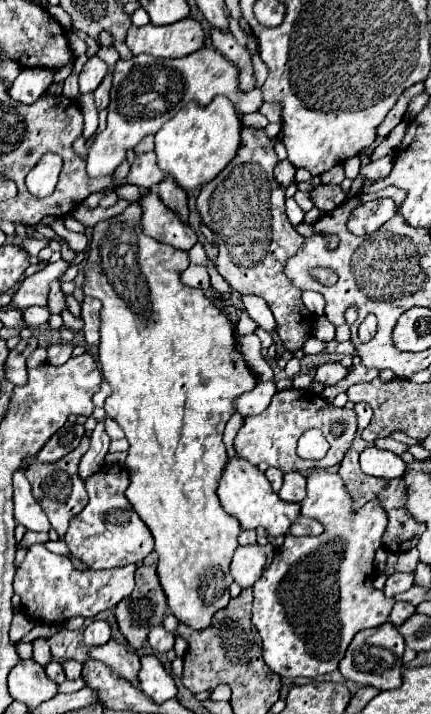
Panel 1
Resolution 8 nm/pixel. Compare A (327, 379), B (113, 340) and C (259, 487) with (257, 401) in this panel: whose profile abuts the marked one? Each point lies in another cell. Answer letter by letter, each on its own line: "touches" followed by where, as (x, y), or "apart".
A: apart
B: touches (243, 393)
C: apart

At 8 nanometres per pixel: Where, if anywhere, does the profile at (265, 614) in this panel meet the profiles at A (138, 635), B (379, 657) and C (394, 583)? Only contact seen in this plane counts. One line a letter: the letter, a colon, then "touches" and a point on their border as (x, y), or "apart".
A: apart
B: touches (354, 636)
C: touches (385, 595)

